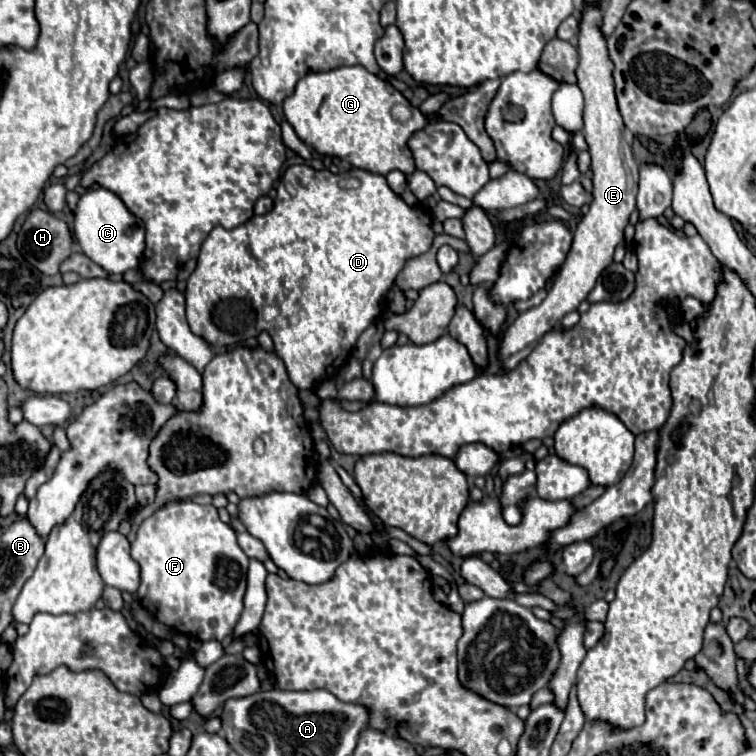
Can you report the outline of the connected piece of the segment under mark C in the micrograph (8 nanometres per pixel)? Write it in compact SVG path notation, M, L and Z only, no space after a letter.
M107 188L87 190L75 208L73 234L81 252L99 264L109 274L123 274L129 268L137 268L145 250L145 222L137 218L123 200Z

